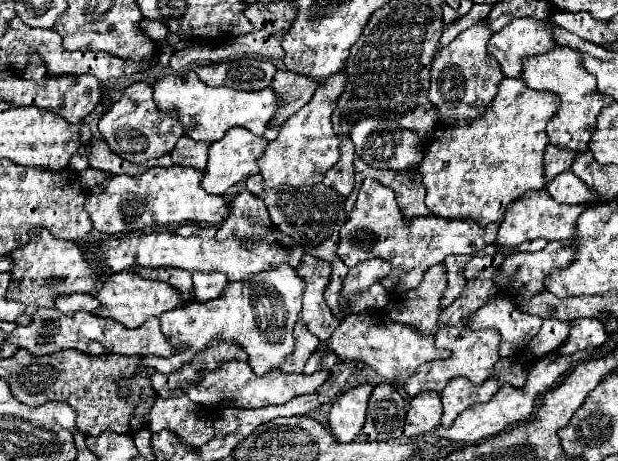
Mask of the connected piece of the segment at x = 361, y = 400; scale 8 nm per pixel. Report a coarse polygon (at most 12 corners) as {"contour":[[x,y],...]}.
{"contour":[[371,383],[339,395],[329,411],[337,443],[363,429]]}

